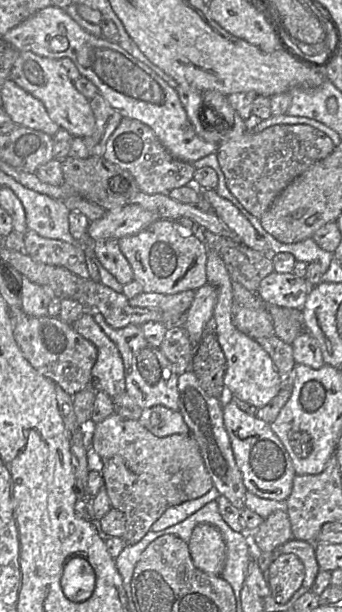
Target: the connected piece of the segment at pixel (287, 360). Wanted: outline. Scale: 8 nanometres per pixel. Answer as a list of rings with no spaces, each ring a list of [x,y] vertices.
[[[276,335],[255,339],[270,355],[279,374],[282,388],[293,389],[296,362],[293,358],[292,346]]]

